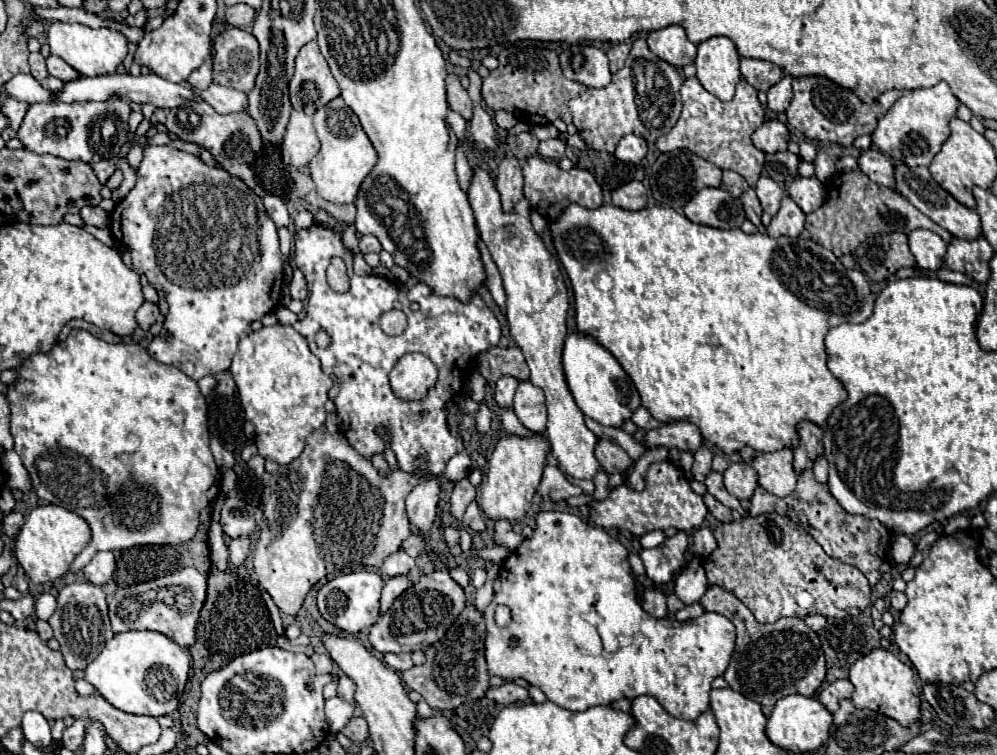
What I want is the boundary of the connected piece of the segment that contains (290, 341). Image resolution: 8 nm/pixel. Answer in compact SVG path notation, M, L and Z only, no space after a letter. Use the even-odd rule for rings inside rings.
M291 325L263 327L239 343L229 371L237 383L245 415L255 425L259 455L279 465L295 461L305 447L307 435L325 423L327 391L333 387L331 377L321 371L319 359L309 351L307 341Z

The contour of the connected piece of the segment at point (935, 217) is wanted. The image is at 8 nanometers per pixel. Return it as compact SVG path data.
M897 163L895 165L895 191L899 195L903 195L915 209L919 209L931 221L935 221L937 225L941 225L943 229L947 229L951 235L961 237L961 239L975 239L975 237L981 235L981 223L979 223L979 215L975 213L975 209L969 209L969 207L961 205L955 197L951 197L931 177L931 173L929 173L927 167L915 167L915 169L911 169L909 165Z

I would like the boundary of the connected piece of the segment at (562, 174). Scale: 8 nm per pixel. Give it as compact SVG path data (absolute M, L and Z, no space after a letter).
M531 155L523 167L523 175L525 175L525 197L531 201L533 209L539 215L543 215L547 221L559 219L563 209L567 209L571 203L577 203L587 209L597 209L603 205L601 187L589 171L577 169L577 167L569 171L561 171L555 163L545 161L539 155Z

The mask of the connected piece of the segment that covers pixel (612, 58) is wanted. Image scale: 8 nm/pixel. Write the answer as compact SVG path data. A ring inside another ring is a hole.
M617 43L617 45L611 45L607 49L607 57L609 57L609 63L611 63L611 73L617 73L623 67L629 51L631 51L631 43Z

